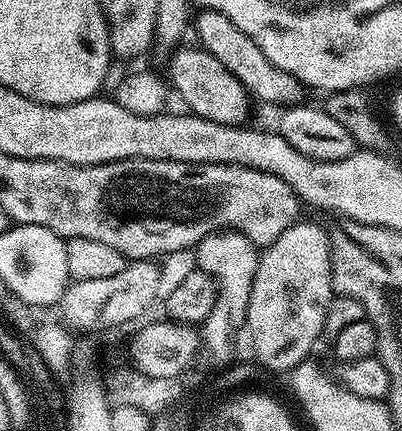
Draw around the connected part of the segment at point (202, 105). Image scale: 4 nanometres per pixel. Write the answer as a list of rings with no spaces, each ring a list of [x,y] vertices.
[[[200,46],[185,47],[178,47],[170,55],[174,56],[169,60],[170,81],[168,80],[168,83],[171,88],[171,83],[173,83],[173,88],[181,95],[182,102],[189,107],[186,109],[192,115],[207,118],[211,122],[244,125],[248,121],[245,119],[249,116],[251,97],[239,82],[239,78],[235,78],[235,74],[231,74],[231,70],[227,70],[227,66],[223,66],[223,62],[219,62],[219,58],[215,58],[204,48]]]

